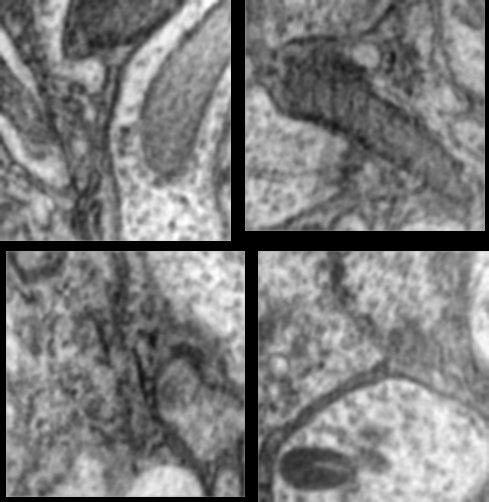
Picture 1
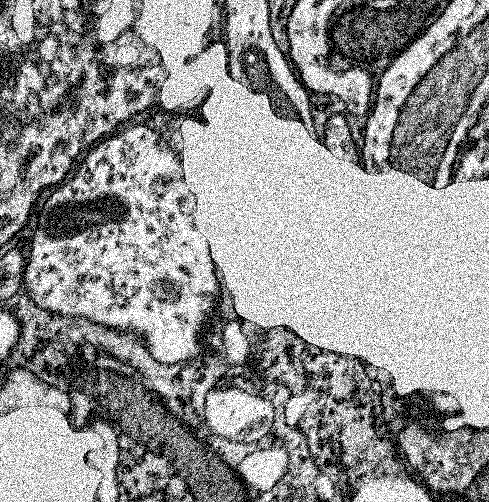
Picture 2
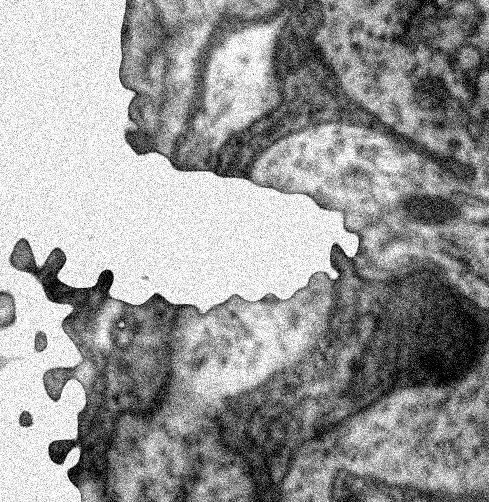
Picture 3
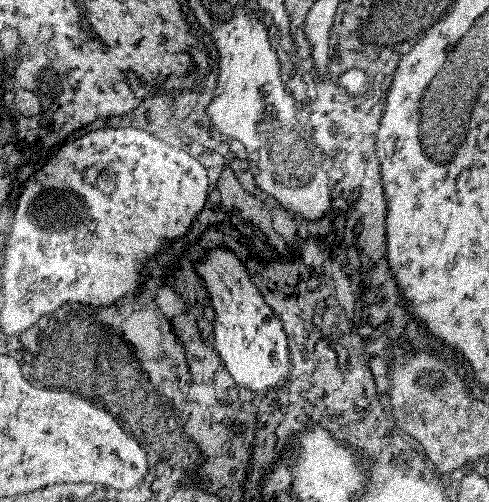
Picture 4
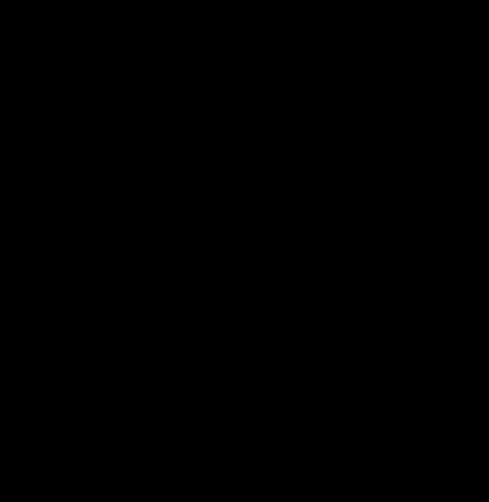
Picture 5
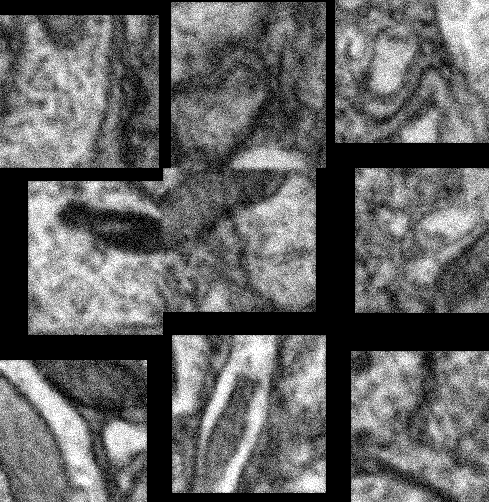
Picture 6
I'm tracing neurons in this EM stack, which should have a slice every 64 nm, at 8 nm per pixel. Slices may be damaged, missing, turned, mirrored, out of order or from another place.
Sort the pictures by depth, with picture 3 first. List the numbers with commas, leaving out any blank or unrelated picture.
3, 4, 1, 6, 2

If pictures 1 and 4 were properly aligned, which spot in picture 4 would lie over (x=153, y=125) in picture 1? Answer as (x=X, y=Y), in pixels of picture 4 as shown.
(x=424, y=130)

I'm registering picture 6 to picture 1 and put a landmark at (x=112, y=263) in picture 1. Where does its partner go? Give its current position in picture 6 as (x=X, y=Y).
(x=128, y=128)

